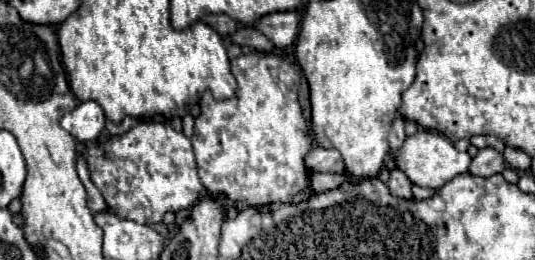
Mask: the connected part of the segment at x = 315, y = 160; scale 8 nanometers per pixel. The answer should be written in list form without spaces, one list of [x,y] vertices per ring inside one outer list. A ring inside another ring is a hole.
[[[311,148],[305,156],[305,166],[309,172],[327,172],[327,174],[341,174],[345,172],[343,158],[337,150],[325,150],[325,148]]]

